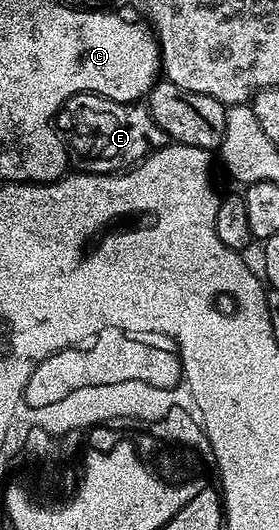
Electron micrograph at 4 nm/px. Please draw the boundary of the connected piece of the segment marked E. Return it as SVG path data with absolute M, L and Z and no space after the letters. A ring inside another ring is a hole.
M85 92L83 94L72 95L65 102L61 113L62 116L65 115L65 125L68 131L77 135L74 137L72 143L70 141L67 150L69 153L68 164L79 173L110 174L128 168L141 162L152 150L157 150L161 146L164 146L167 141L167 136L155 125L154 119L149 113L148 106L143 103L127 106L118 100L103 98L101 95Z

